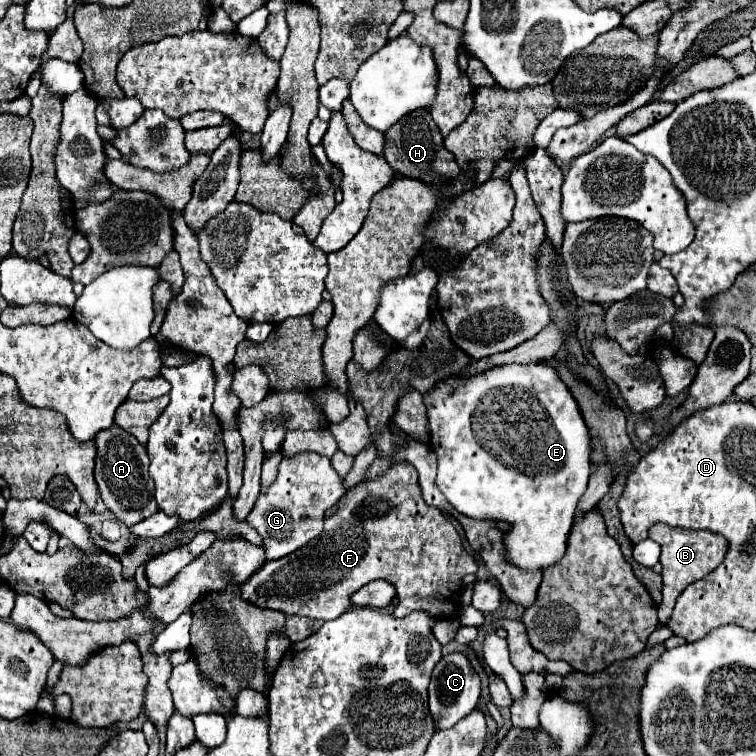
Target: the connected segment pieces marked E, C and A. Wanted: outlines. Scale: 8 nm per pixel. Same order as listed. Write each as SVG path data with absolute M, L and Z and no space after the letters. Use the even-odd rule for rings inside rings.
M529 363L493 367L467 381L449 377L425 397L425 405L429 411L433 451L437 453L437 487L447 501L467 517L511 523L513 529L505 533L505 547L507 561L517 567L531 571L557 563L567 547L577 501L587 489L591 473L589 455L593 451L579 405L559 379L559 373L551 365Z
M449 653L449 655L445 655L435 665L431 685L429 685L429 709L431 709L431 713L435 717L435 727L437 729L453 727L459 719L469 715L477 707L479 693L481 693L479 675L473 669L467 655L465 653Z
M111 425L111 429L97 431L95 435L95 481L99 485L99 495L105 507L121 521L125 527L133 527L135 523L151 517L159 507L155 503L155 483L147 471L149 457L145 445L141 445L131 433L121 431L121 427Z

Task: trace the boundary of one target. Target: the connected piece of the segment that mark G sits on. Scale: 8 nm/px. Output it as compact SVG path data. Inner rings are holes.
M301 453L295 455L291 459L285 459L279 463L279 475L275 479L275 483L259 495L253 511L247 517L247 523L263 537L263 549L265 549L265 563L267 561L275 561L279 557L289 555L291 551L299 549L301 545L305 545L307 541L311 541L313 537L317 537L323 531L323 517L325 511L329 507L333 507L343 495L347 495L349 487L345 487L345 477L341 477L333 465L331 459L319 455L319 453Z

